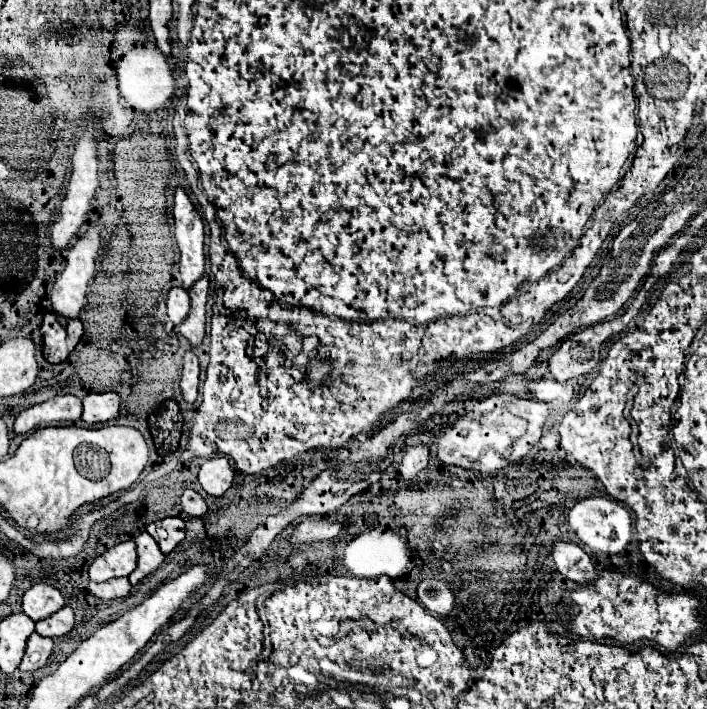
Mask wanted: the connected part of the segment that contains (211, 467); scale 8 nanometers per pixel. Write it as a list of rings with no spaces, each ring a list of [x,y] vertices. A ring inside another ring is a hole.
[[[214,456],[206,460],[198,472],[198,482],[210,496],[222,496],[232,486],[232,478],[234,470],[230,468],[228,458],[224,456]]]

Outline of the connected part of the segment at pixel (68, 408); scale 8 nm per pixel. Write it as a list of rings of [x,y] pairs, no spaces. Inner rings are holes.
[[[58,394],[42,404],[36,404],[28,410],[22,410],[16,416],[14,432],[28,434],[28,432],[42,428],[42,426],[48,426],[52,422],[78,420],[80,416],[82,416],[82,400],[76,398],[74,394]]]

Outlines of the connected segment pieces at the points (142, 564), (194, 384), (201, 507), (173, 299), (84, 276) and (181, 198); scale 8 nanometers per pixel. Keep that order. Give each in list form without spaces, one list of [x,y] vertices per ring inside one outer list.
[[[142,532],[140,536],[136,536],[134,542],[136,542],[136,550],[138,550],[138,566],[128,576],[128,580],[130,580],[132,586],[136,586],[150,572],[154,572],[162,564],[162,560],[164,560],[164,554],[160,552],[156,540],[148,532]]]
[[[188,350],[184,354],[184,370],[182,370],[182,380],[180,380],[180,388],[182,388],[182,396],[186,402],[194,402],[198,396],[198,358],[192,350]]]
[[[184,490],[180,496],[180,504],[188,516],[202,516],[206,512],[206,502],[196,490]]]
[[[174,286],[166,294],[166,306],[168,306],[168,318],[178,326],[190,312],[190,296],[184,288]]]
[[[92,220],[92,222],[88,222],[86,232],[66,252],[66,268],[60,272],[60,276],[58,276],[58,280],[54,282],[54,288],[52,288],[52,310],[60,314],[62,322],[66,318],[78,316],[80,308],[84,306],[88,284],[94,278],[94,274],[96,274],[94,260],[98,256],[98,250],[100,250],[100,224],[98,224],[98,220]]]
[[[176,186],[174,192],[174,222],[182,282],[184,288],[190,288],[200,276],[204,276],[204,224],[182,186]]]

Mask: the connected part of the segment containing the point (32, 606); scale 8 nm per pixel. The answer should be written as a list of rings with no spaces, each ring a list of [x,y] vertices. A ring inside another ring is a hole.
[[[34,584],[30,590],[26,590],[22,598],[24,614],[34,622],[44,620],[46,616],[58,612],[62,606],[64,606],[62,594],[48,584]]]

